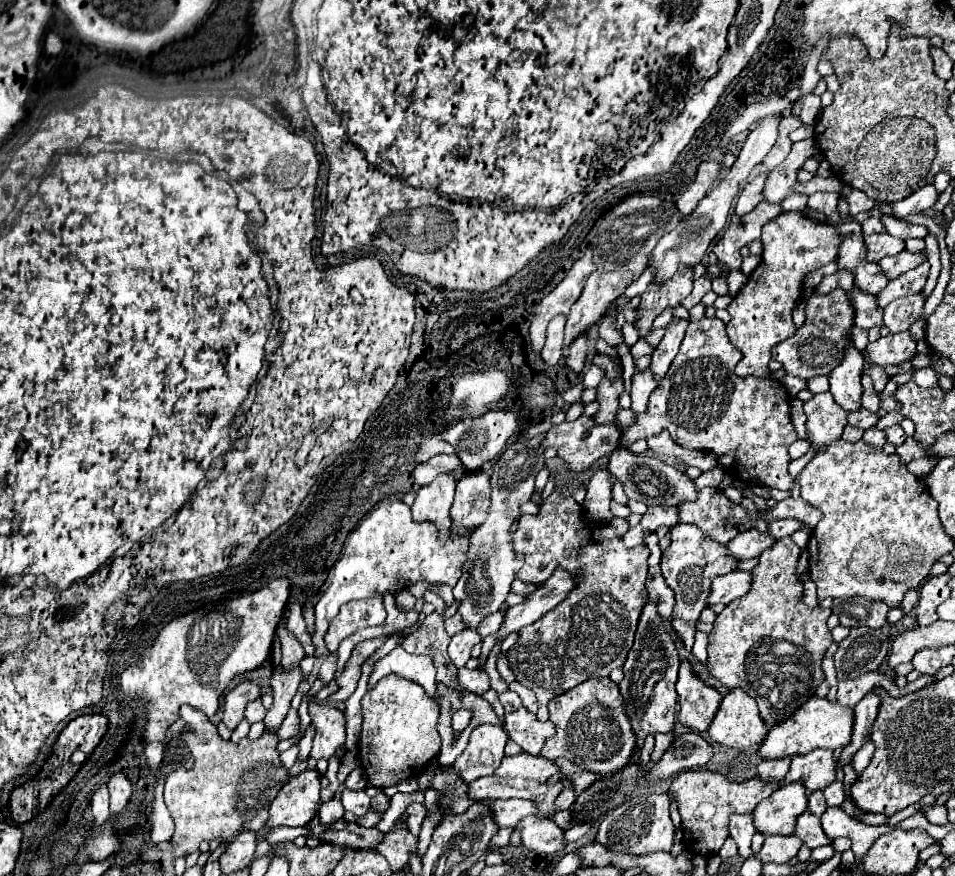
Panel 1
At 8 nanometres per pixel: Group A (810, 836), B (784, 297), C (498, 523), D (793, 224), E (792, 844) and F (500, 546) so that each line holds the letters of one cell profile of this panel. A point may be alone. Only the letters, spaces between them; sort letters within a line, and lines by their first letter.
A
B D
C F
E

